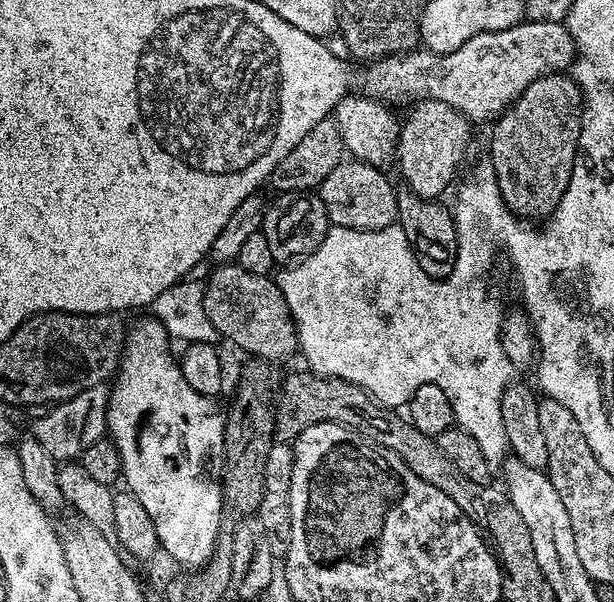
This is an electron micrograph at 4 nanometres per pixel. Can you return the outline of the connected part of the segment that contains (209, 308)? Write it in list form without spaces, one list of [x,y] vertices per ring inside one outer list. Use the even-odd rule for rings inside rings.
[[[220,264],[204,284],[204,311],[218,336],[231,341],[246,354],[281,363],[300,348],[297,324],[282,290],[270,276],[255,273],[242,264]]]

